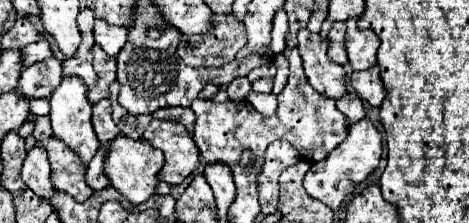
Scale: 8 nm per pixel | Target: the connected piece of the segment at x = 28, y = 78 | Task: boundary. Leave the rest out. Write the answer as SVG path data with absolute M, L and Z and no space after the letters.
M49 57L21 71L17 93L21 93L25 99L49 99L49 95L59 87L61 79L61 61Z

